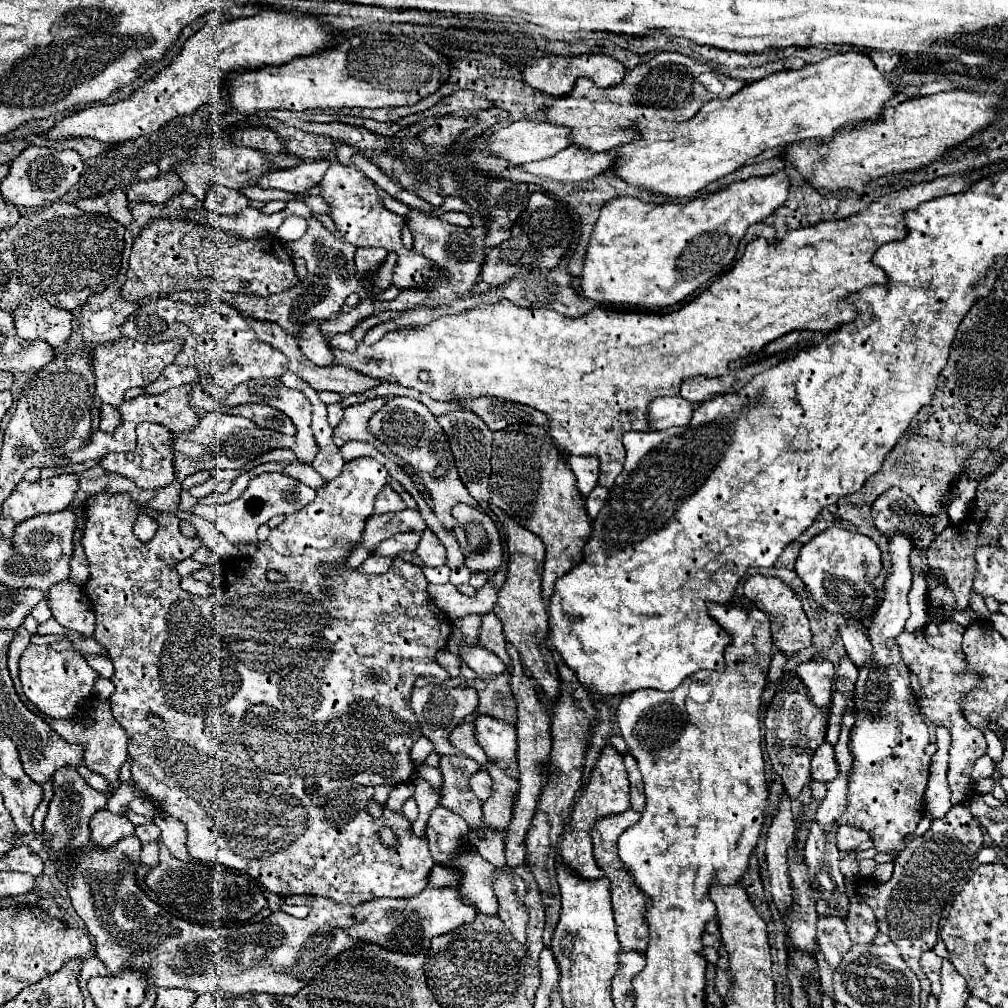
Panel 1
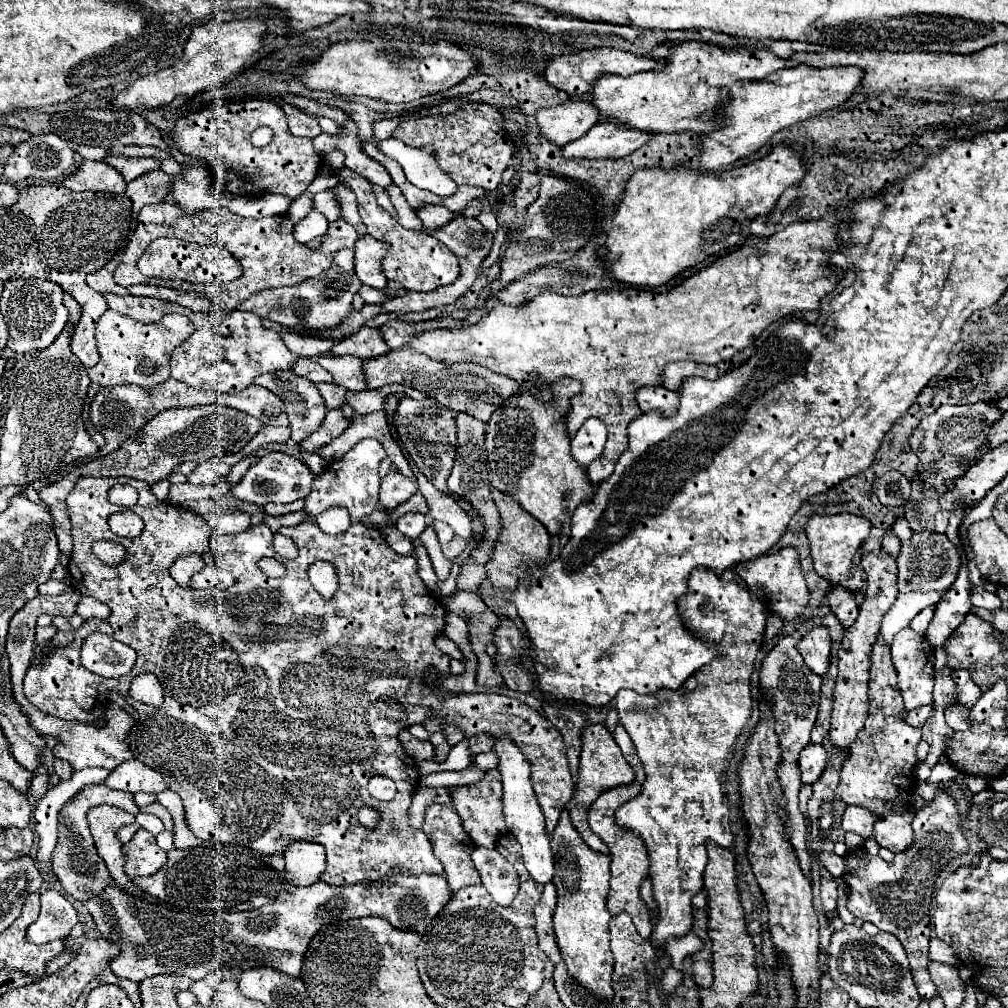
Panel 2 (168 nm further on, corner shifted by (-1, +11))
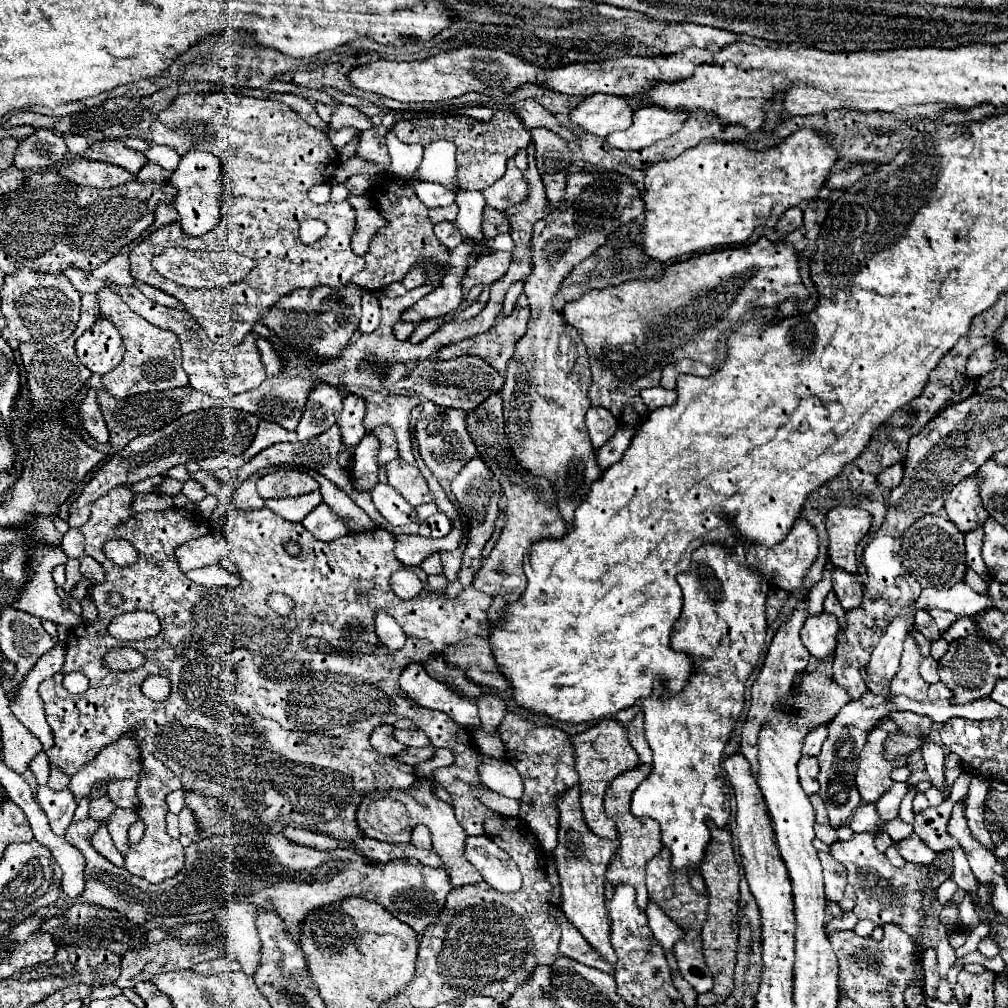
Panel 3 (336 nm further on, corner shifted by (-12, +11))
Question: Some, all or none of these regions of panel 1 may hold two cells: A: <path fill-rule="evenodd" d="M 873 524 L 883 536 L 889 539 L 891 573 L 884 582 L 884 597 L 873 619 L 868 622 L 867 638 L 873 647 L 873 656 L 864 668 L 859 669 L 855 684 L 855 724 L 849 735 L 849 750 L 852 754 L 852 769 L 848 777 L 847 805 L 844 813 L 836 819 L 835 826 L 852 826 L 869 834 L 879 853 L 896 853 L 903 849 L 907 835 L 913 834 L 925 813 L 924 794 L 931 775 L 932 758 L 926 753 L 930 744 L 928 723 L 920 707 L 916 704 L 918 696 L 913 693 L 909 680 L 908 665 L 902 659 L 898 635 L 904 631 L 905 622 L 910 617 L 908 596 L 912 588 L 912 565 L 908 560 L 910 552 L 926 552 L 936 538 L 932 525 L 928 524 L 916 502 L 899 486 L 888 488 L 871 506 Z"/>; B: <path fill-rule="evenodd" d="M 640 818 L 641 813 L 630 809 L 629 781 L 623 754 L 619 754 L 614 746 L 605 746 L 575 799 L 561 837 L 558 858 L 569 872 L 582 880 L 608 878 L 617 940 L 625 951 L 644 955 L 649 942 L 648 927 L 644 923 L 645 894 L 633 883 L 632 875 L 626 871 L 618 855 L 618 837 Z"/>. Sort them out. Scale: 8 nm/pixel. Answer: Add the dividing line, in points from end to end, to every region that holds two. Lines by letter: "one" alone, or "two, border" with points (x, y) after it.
A: two, border (889, 539), (896, 532), (902, 532), (911, 541), (914, 551)
B: two, border (629, 809), (613, 815), (600, 817), (591, 826), (589, 831), (594, 861), (604, 876)

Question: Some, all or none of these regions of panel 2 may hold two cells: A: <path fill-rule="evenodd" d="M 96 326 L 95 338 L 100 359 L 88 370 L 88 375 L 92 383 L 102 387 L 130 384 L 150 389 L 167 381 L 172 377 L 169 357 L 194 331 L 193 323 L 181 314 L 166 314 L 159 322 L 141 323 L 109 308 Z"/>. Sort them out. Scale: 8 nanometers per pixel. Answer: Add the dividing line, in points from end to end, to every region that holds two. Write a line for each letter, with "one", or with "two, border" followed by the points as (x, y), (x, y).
A: one

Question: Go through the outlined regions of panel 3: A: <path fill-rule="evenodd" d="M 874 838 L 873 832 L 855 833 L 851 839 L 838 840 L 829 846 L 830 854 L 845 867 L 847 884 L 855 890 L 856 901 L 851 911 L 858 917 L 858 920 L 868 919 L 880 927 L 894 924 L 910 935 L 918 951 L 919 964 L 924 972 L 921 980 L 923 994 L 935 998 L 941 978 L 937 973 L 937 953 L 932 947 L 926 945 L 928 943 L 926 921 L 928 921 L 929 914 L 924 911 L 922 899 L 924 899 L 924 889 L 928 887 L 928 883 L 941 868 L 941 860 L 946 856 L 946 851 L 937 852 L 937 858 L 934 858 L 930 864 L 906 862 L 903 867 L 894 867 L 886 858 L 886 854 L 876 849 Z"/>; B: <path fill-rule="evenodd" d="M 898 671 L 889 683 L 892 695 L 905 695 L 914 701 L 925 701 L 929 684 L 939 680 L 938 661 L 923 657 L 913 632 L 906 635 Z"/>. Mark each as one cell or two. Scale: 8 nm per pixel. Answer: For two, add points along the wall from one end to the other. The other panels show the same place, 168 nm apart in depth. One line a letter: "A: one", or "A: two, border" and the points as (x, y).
A: one
B: two, border (924, 657), (919, 664), (918, 670), (928, 684)

